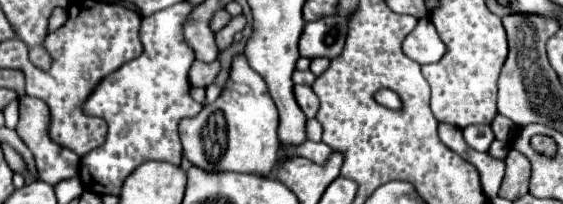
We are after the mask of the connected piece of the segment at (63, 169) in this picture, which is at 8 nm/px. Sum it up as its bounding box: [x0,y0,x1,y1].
[16,95,80,185]

